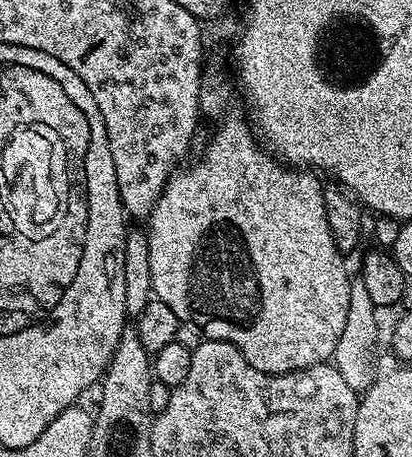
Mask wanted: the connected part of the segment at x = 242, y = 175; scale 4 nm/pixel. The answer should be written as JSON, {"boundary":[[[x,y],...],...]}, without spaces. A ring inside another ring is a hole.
{"boundary":[[[242,119],[224,120],[218,132],[211,137],[206,152],[191,167],[183,166],[175,170],[166,182],[166,188],[160,193],[160,201],[156,201],[154,212],[148,220],[148,265],[152,265],[152,295],[155,300],[172,309],[179,323],[196,325],[205,338],[234,344],[248,365],[269,375],[283,375],[327,362],[333,356],[336,341],[340,341],[340,333],[344,333],[344,321],[348,317],[352,275],[346,272],[343,251],[336,249],[336,241],[332,241],[332,229],[328,225],[328,213],[324,205],[323,180],[318,180],[321,178],[309,170],[295,169],[279,161],[263,146],[251,124],[247,123]]]}

